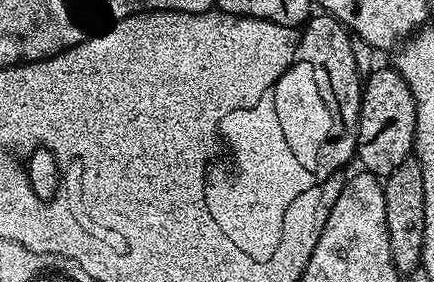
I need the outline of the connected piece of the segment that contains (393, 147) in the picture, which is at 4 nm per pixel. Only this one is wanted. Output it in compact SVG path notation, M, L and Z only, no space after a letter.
M393 66L376 67L362 81L363 100L359 103L359 133L355 155L362 171L386 178L412 155L415 146L417 110L405 78Z

